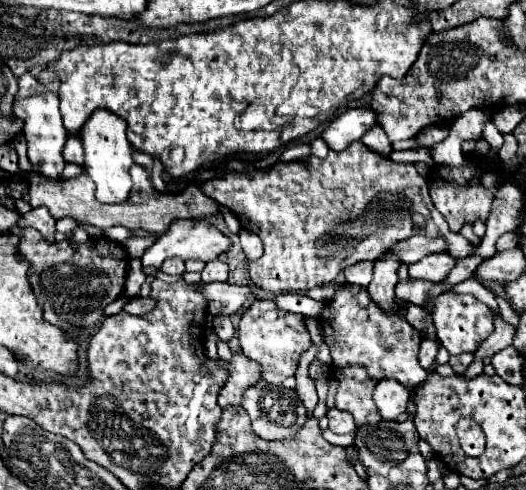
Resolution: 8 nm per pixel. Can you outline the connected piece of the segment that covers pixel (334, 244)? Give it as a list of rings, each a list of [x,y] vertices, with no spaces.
[[[352,142],[352,146],[342,152],[330,150],[324,160],[308,156],[294,162],[276,162],[263,170],[222,172],[220,176],[206,180],[202,184],[202,192],[224,204],[240,220],[242,228],[260,236],[264,242],[264,256],[250,262],[248,270],[252,282],[270,294],[306,292],[314,286],[328,286],[346,266],[360,260],[376,260],[384,254],[384,250],[388,250],[388,246],[394,246],[414,234],[422,234],[426,238],[446,238],[446,252],[456,260],[476,252],[462,234],[450,232],[444,216],[432,206],[426,178],[414,170],[414,164],[398,164],[388,156],[372,152],[362,142]]]

